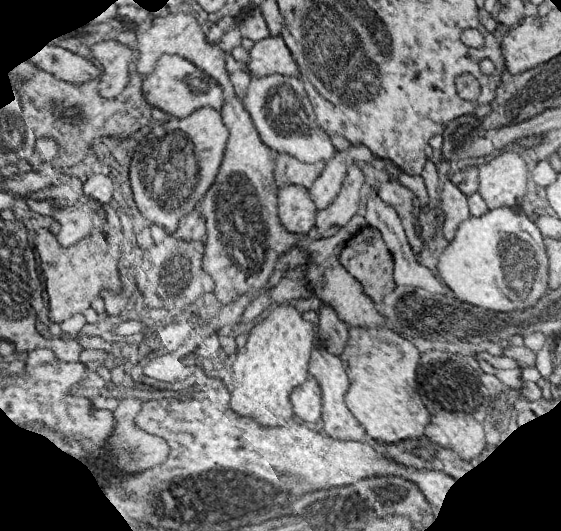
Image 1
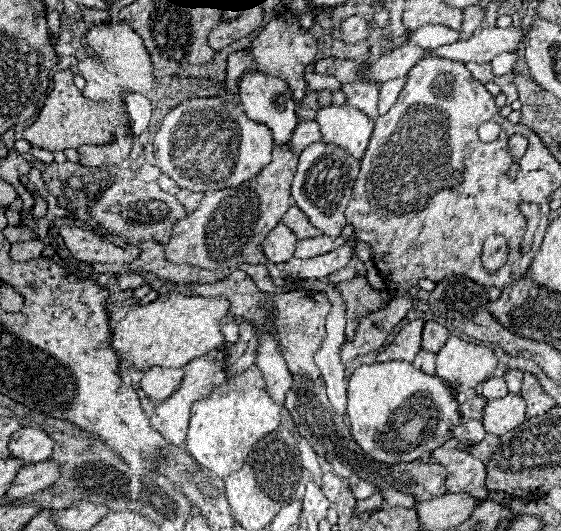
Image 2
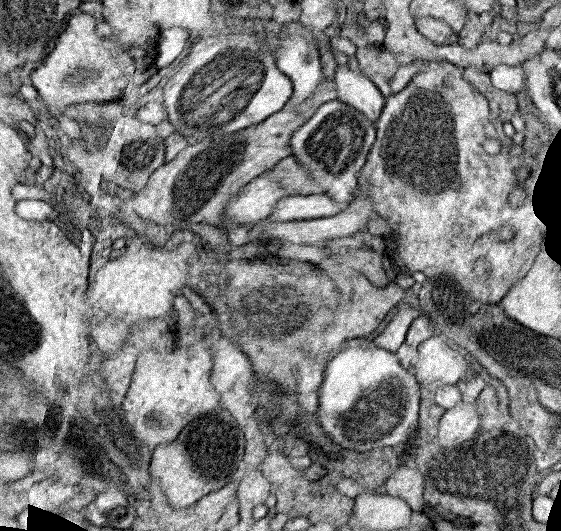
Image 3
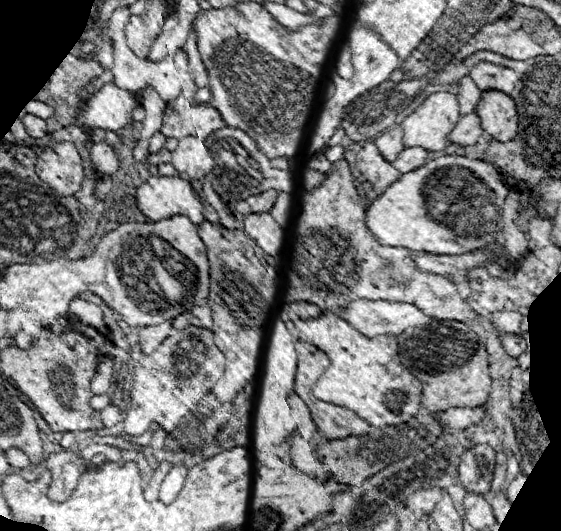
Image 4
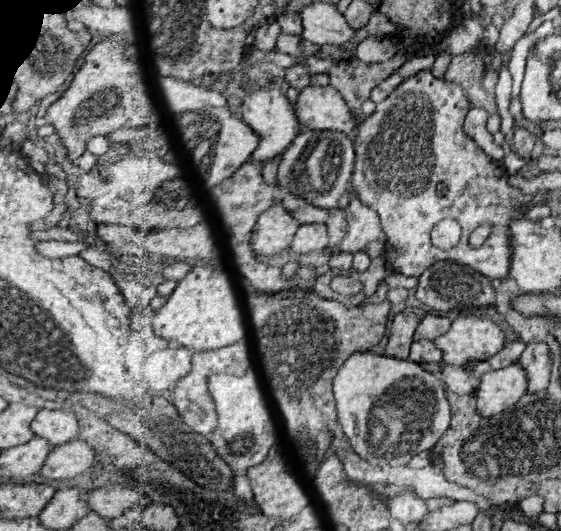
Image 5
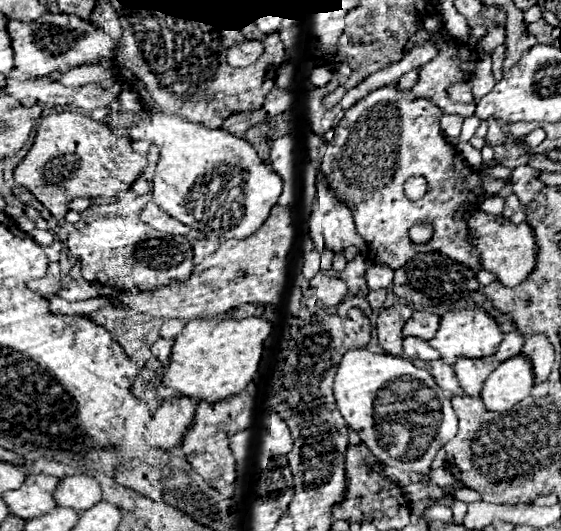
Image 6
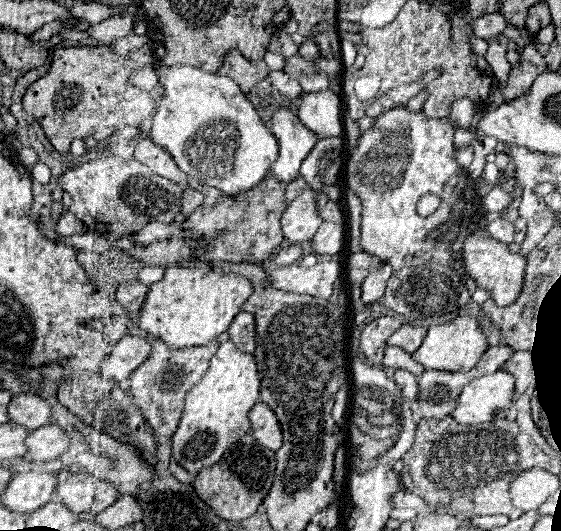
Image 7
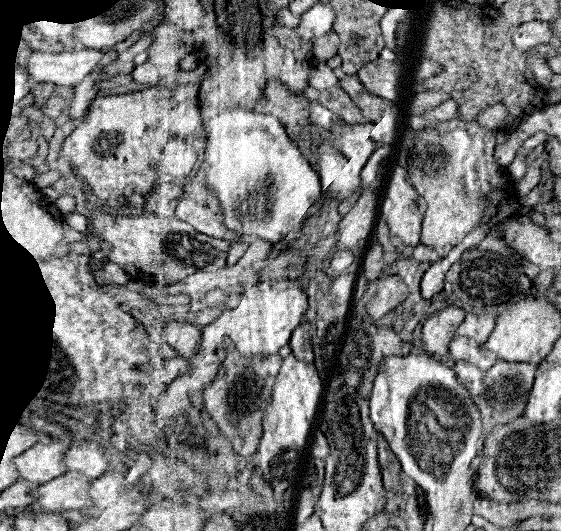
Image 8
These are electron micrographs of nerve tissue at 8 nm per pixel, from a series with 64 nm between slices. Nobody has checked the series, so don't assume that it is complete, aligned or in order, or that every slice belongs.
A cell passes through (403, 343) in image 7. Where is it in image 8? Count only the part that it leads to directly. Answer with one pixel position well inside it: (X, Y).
(480, 326)

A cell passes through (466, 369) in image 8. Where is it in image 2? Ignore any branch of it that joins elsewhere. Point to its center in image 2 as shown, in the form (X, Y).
(495, 388)

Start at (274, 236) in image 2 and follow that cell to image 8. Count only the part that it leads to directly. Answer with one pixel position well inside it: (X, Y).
(362, 219)

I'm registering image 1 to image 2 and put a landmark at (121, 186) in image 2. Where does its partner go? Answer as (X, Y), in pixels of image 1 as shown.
(138, 267)

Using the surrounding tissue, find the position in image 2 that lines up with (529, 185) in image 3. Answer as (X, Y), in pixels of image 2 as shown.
(525, 158)

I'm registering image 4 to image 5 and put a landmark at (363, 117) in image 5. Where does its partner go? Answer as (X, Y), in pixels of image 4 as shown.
(211, 102)

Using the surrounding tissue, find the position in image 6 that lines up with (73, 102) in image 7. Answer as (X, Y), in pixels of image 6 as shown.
(64, 167)

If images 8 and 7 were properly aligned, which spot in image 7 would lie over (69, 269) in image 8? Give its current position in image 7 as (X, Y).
(31, 221)

